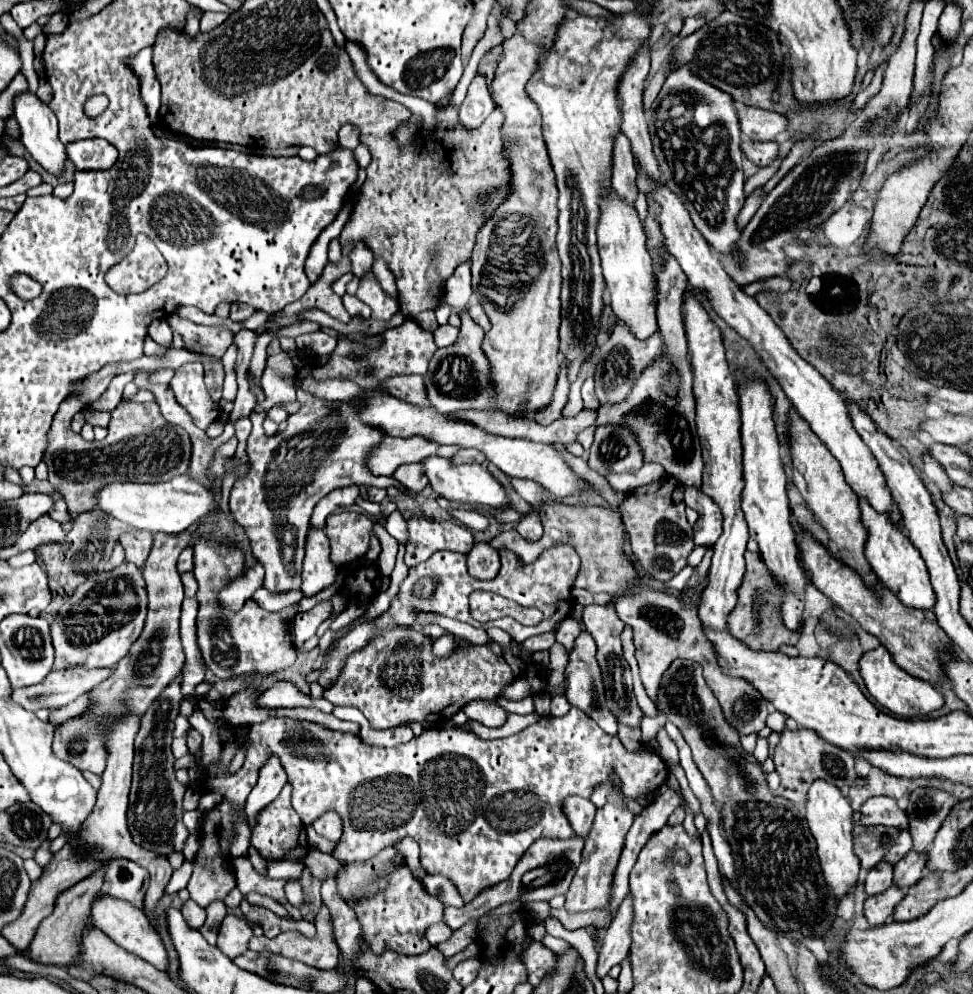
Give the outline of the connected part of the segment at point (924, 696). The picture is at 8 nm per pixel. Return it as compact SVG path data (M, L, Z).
M879 646L877 650L871 650L871 652L863 654L863 658L859 660L859 672L863 676L863 682L865 682L867 690L869 690L869 694L883 708L891 710L897 716L905 716L905 718L925 716L925 714L931 714L935 710L941 710L943 704L945 704L943 694L937 688L933 688L929 682L917 680L917 678L909 676L907 672L899 670L899 666L893 664L891 654L883 646Z

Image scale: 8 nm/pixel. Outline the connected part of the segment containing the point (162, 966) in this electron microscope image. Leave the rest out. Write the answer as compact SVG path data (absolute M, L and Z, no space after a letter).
M103 896L103 898L95 900L95 904L91 908L91 914L93 914L95 926L101 928L115 944L119 944L123 950L127 950L127 952L131 952L131 954L147 960L155 968L167 972L169 960L167 960L167 952L163 948L163 942L161 942L159 934L155 932L155 928L151 928L147 916L141 910L137 910L131 904L127 904L125 900L115 900L111 896Z

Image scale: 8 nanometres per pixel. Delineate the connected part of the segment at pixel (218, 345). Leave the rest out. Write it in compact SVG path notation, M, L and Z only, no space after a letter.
M177 313L168 316L167 321L175 332L183 336L183 342L187 348L201 354L223 358L225 350L233 342L233 332L227 326L201 326L177 316Z

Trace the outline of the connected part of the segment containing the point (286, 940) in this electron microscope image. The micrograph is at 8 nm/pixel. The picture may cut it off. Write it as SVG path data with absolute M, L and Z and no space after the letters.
M323 904L315 918L317 934L315 938L305 938L301 932L283 932L277 938L269 940L265 936L253 936L249 940L251 950L267 950L273 954L281 954L285 958L293 958L305 962L319 970L331 970L339 962L339 946L335 944L331 914Z

